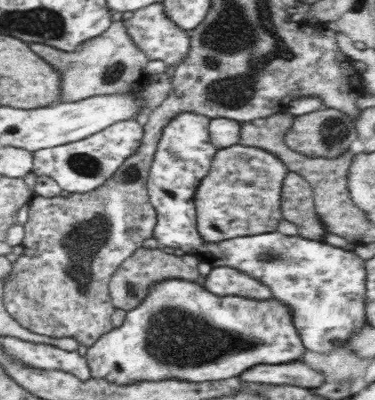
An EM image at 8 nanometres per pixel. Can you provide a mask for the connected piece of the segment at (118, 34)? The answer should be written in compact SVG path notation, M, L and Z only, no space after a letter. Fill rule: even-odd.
M122 21L112 23L101 36L83 43L72 53L40 43L28 43L28 48L39 58L54 66L54 69L62 75L62 102L78 102L98 95L131 93L132 90L142 88L144 84L150 84L146 77L144 81L141 78L138 79L149 60L133 42Z

